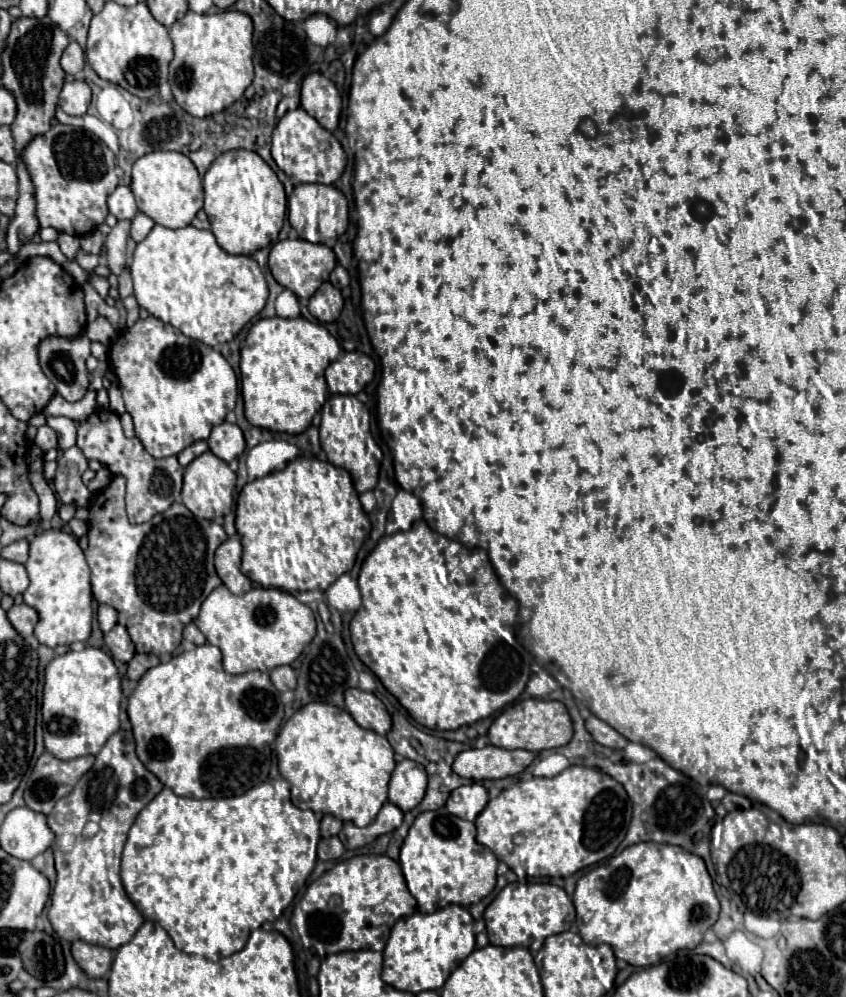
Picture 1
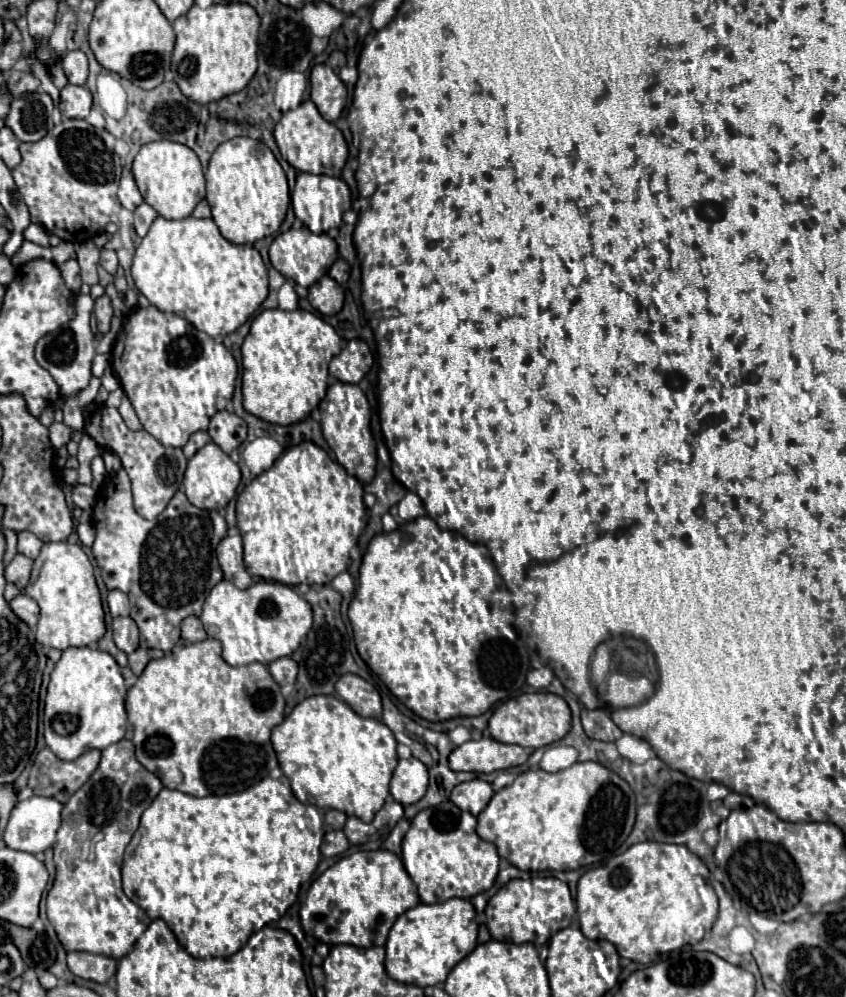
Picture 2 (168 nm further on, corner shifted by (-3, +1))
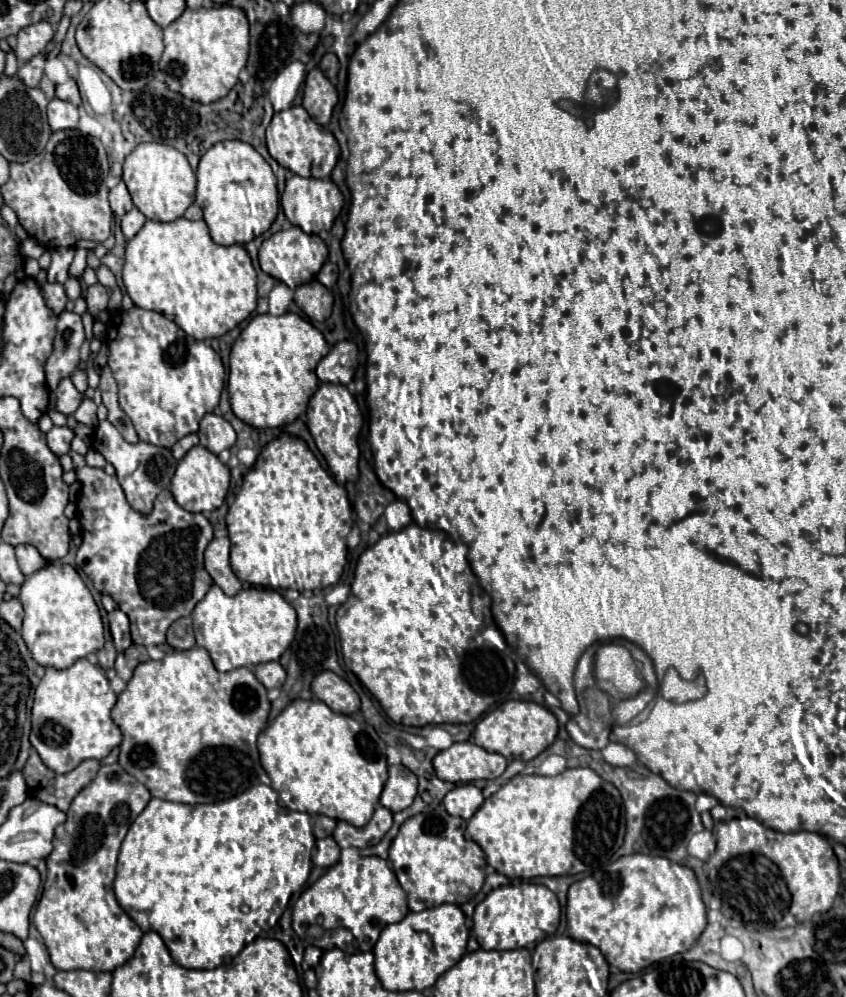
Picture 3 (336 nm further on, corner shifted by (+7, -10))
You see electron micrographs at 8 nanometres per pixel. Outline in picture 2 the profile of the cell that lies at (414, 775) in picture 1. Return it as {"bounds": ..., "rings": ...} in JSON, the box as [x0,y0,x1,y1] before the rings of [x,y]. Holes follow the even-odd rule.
{"bounds":[390,757,428,805],"rings":[[[416,757],[400,759],[390,781],[390,795],[402,805],[412,805],[424,797],[426,787],[428,787],[426,765]]]}

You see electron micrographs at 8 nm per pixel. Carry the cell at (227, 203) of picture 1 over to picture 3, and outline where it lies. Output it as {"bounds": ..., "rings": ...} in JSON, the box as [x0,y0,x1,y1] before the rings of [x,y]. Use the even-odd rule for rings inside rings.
{"bounds":[196,140,280,244],"rings":[[[240,140],[216,142],[200,158],[196,176],[196,204],[204,210],[204,222],[216,244],[248,244],[272,226],[280,208],[276,176],[270,164],[250,144]]]}

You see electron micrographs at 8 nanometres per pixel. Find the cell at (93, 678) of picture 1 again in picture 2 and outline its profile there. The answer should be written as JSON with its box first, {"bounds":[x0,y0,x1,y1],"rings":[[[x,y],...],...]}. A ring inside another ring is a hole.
{"bounds":[44,647,126,761],"rings":[[[72,647],[56,663],[44,707],[44,739],[58,759],[72,761],[88,749],[106,749],[126,733],[126,687],[114,657],[100,649]]]}

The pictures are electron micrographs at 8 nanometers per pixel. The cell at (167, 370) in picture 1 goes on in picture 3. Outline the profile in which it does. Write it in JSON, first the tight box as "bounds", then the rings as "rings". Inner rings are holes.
{"bounds":[106,306,224,448],"rings":[[[138,306],[118,312],[110,318],[106,340],[110,348],[108,366],[118,382],[120,406],[134,422],[140,440],[172,448],[172,444],[184,438],[186,434],[198,432],[202,416],[214,412],[214,408],[218,406],[220,392],[224,386],[224,366],[220,356],[212,350],[212,346],[184,334],[184,330],[180,330],[172,320],[164,318],[160,312],[150,312]]]}

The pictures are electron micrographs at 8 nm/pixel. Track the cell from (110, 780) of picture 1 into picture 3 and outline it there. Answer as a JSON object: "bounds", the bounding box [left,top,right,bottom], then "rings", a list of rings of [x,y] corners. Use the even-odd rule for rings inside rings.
{"bounds":[34,764,150,972],"rings":[[[118,764],[102,766],[98,776],[72,800],[66,816],[68,820],[56,828],[54,836],[54,850],[46,858],[48,862],[48,876],[44,882],[44,892],[34,912],[34,926],[40,932],[50,960],[56,970],[92,970],[92,972],[114,972],[122,966],[128,958],[132,958],[136,946],[140,944],[142,930],[124,914],[120,904],[114,896],[114,876],[116,876],[116,860],[120,852],[120,844],[136,820],[136,816],[146,808],[150,802],[150,792],[136,782],[126,770]]]}

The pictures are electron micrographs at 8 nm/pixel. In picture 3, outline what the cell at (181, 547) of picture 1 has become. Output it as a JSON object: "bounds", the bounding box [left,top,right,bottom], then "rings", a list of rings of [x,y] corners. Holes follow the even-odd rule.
{"bounds":[76,466,212,644],"rings":[[[84,466],[76,472],[82,484],[76,508],[80,532],[84,538],[82,546],[76,552],[76,564],[92,580],[96,590],[112,596],[118,608],[128,614],[134,644],[164,644],[168,626],[182,616],[190,616],[194,606],[206,596],[208,588],[212,586],[212,578],[204,570],[204,550],[212,540],[212,524],[204,514],[192,514],[180,508],[170,490],[162,490],[156,496],[152,512],[144,516],[132,510],[116,476],[108,476],[102,468],[92,466]]]}

